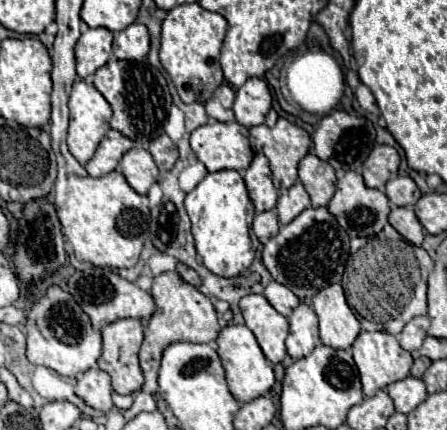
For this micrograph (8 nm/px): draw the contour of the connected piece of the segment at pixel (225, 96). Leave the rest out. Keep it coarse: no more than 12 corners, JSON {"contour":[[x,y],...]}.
{"contour":[[221,84],[205,102],[207,114],[233,122],[235,90]]}

